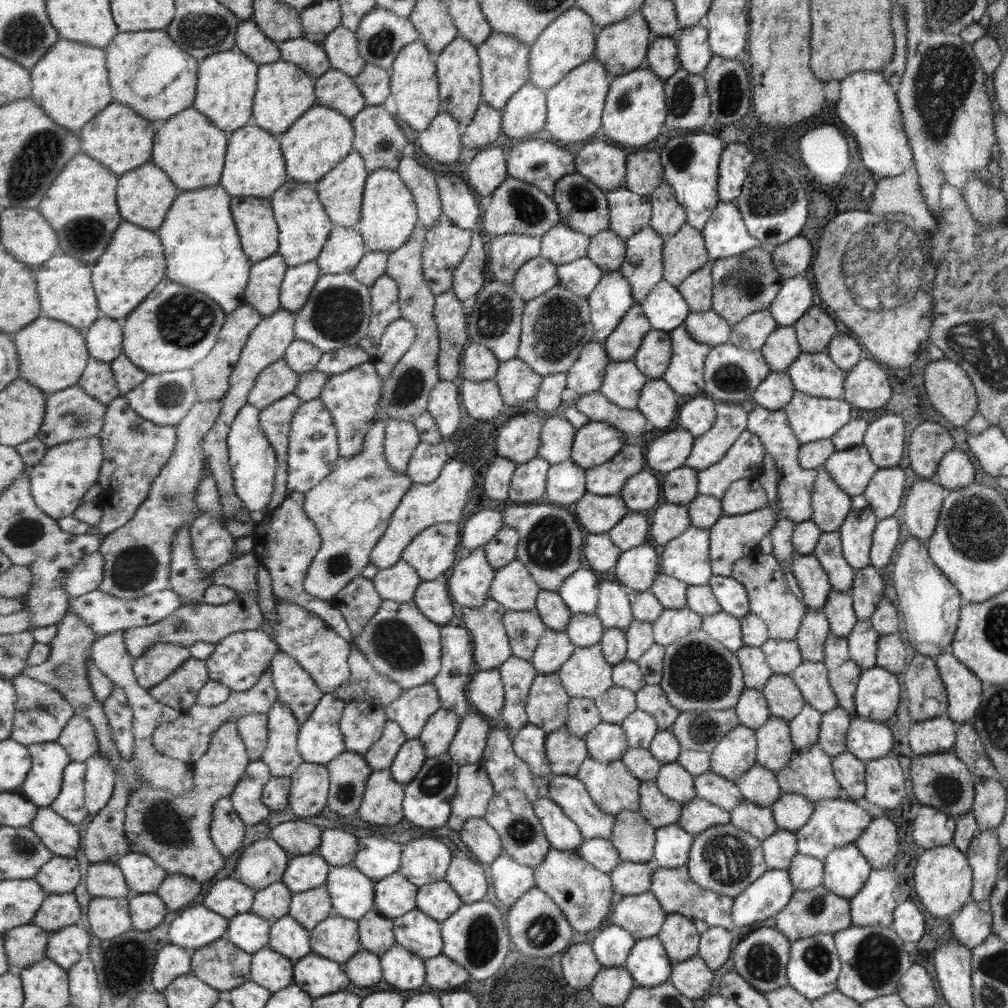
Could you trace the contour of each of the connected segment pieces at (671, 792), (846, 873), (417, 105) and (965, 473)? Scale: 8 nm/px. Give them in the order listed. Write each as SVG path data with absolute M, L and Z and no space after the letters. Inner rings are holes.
M678 762L665 763L655 781L669 798L682 805L696 797L696 776Z
M854 842L836 846L822 863L822 885L829 892L846 899L857 894L871 870Z
M416 41L400 50L391 72L397 116L408 128L413 128L419 134L427 130L433 119L442 112L435 58L423 42Z
M958 449L946 452L937 463L933 477L945 491L957 491L969 487L975 479L975 470L965 453Z

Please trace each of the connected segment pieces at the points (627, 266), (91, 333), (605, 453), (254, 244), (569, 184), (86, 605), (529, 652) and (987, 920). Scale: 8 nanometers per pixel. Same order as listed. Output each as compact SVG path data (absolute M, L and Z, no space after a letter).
M651 227L626 240L628 249L620 271L628 277L637 304L643 303L650 292L664 280L664 249L667 238Z
M102 316L85 332L88 351L93 358L112 363L123 352L123 329L119 320Z
M589 421L576 432L572 459L585 469L612 460L629 442L626 434L606 422Z
M232 197L231 207L244 251L252 262L277 254L280 249L280 226L271 198Z
M575 172L564 176L557 183L553 198L559 206L561 221L573 230L592 239L610 228L608 193L584 175Z
M172 588L131 600L120 599L97 589L72 598L68 612L74 612L79 619L83 619L95 634L106 636L116 631L124 632L126 629L155 625L165 621L181 605L180 596Z
M537 610L511 611L504 616L513 656L531 661L548 627Z
M968 899L966 903L958 910L957 916L950 922L951 935L958 940L959 944L971 949L983 942L990 935L992 916L990 906L987 900L973 902Z

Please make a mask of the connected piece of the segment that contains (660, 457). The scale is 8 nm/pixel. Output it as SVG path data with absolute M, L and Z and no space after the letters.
M684 427L667 431L647 449L647 467L666 474L686 466L696 438Z

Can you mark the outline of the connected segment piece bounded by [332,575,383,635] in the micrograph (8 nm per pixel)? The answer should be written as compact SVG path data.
M360 575L341 590L332 603L340 608L353 634L358 635L379 613L382 601L374 581Z

